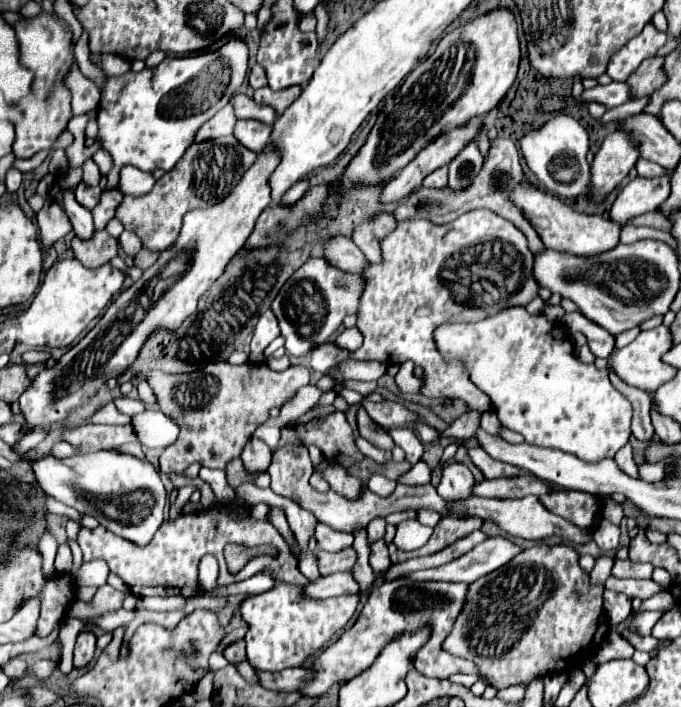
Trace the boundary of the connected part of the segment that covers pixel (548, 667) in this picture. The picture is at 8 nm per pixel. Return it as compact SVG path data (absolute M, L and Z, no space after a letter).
M560 544L560 546L534 546L534 548L528 548L528 550L522 550L506 566L502 566L502 568L498 568L498 570L494 570L494 572L490 572L490 574L486 574L486 576L482 576L482 578L478 578L476 582L470 584L466 606L464 606L462 614L458 616L452 632L444 640L444 650L448 650L454 656L472 660L480 668L480 672L492 680L494 688L498 688L498 690L506 688L510 684L530 682L530 680L540 678L540 676L550 674L550 672L570 672L572 668L582 666L594 654L598 644L608 634L608 620L606 620L606 614L604 614L604 608L602 608L602 592L604 592L602 586L590 586L588 584L588 574L578 566L578 552L574 548Z

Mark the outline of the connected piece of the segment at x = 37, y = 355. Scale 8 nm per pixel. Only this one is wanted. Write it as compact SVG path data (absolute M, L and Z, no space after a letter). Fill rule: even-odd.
M29 350L23 354L22 362L24 364L46 363L49 358L51 354L48 351Z

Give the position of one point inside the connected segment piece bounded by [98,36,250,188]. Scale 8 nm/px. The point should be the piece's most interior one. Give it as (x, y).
(148, 119)

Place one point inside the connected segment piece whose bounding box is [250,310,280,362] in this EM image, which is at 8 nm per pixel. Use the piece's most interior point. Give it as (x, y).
(266, 330)

